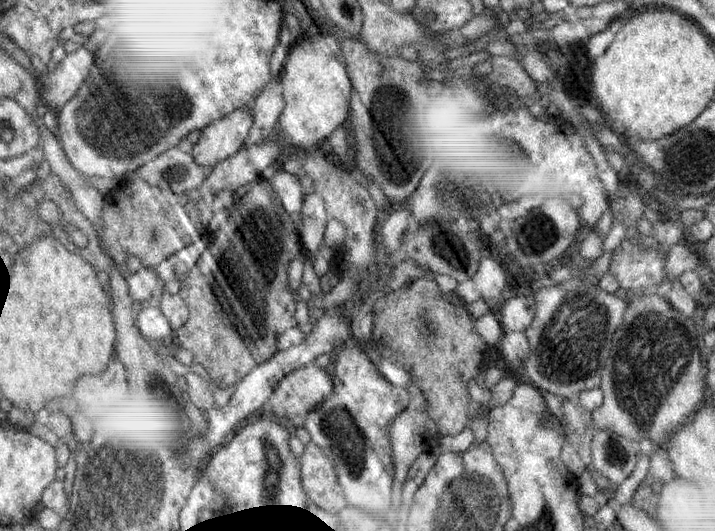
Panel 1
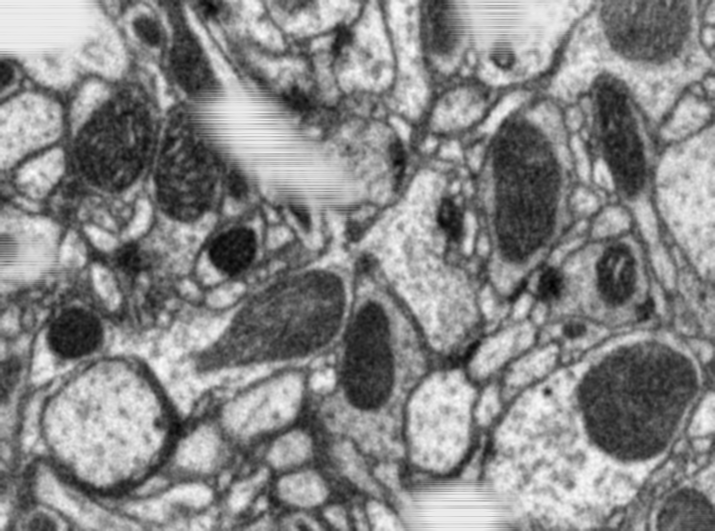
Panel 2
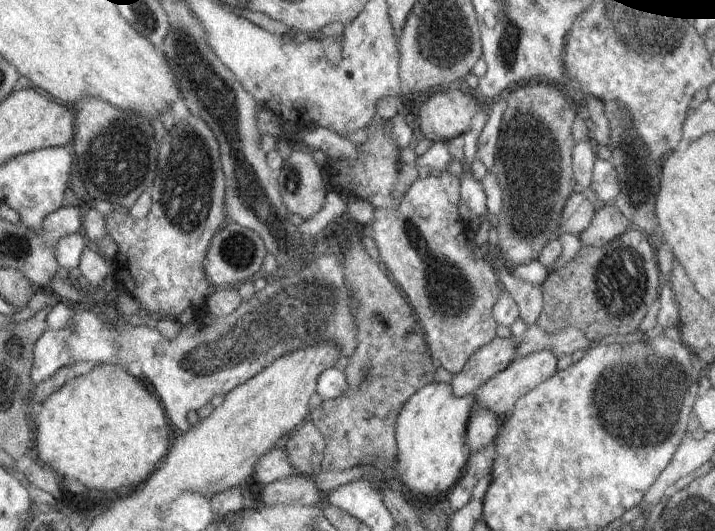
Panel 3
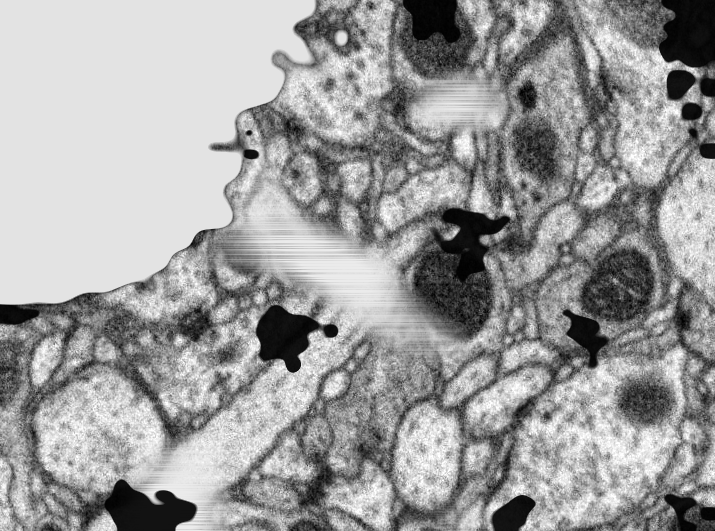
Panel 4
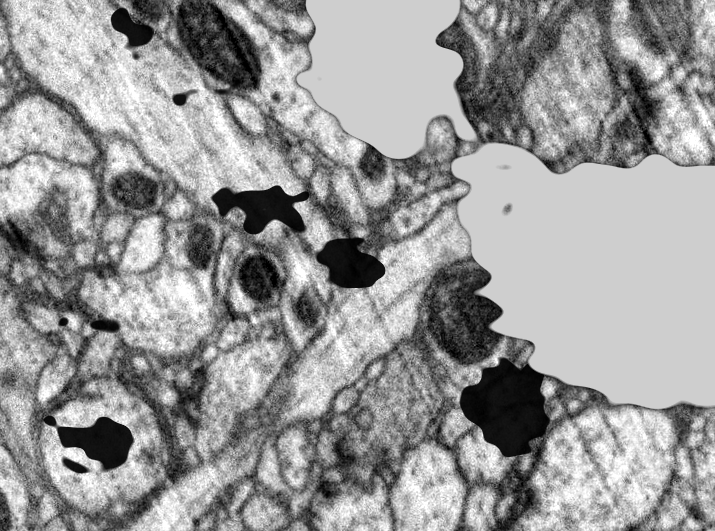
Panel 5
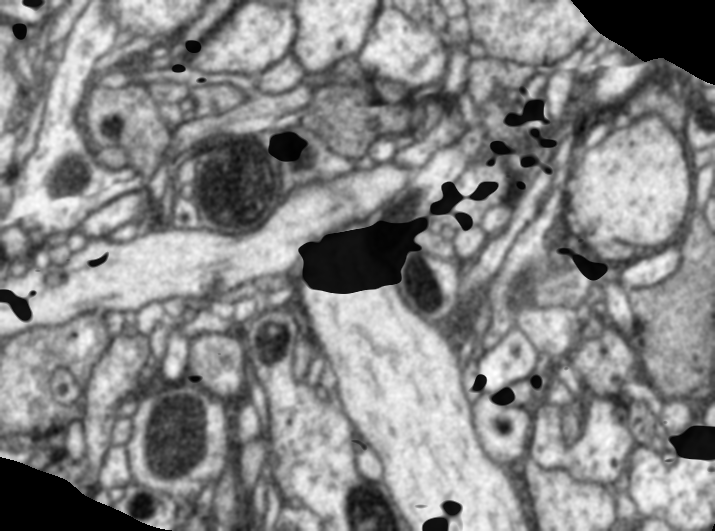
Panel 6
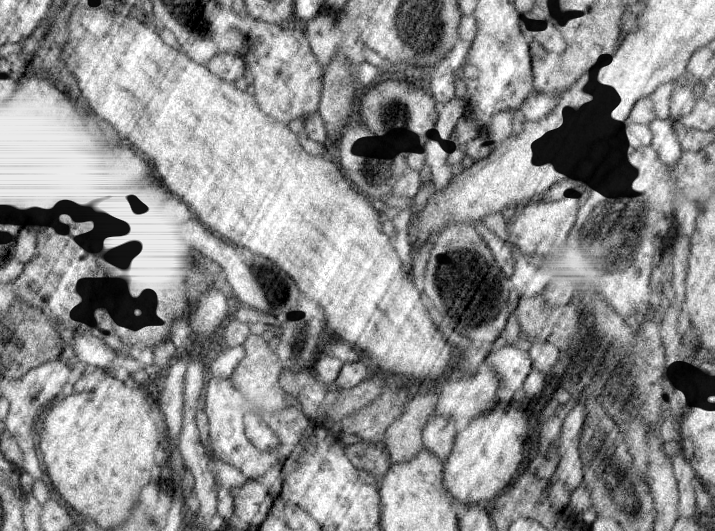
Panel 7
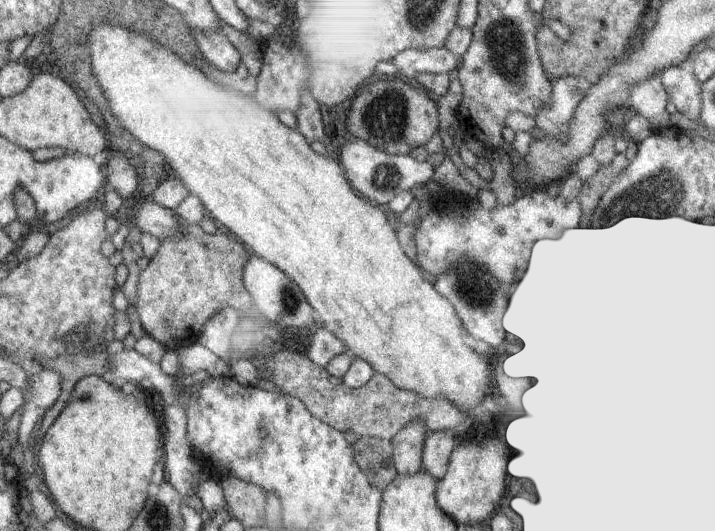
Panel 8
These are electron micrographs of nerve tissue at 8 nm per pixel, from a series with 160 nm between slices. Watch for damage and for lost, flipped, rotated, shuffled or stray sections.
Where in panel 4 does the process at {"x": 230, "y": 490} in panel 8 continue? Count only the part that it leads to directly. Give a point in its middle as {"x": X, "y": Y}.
{"x": 279, "y": 495}

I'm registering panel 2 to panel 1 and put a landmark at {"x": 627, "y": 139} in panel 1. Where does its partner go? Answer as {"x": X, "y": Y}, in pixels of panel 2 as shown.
{"x": 135, "y": 352}

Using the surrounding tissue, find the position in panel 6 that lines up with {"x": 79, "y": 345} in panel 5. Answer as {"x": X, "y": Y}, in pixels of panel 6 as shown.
{"x": 614, "y": 298}

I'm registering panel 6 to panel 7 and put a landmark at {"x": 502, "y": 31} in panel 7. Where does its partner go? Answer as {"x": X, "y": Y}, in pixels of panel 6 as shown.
{"x": 99, "y": 402}

